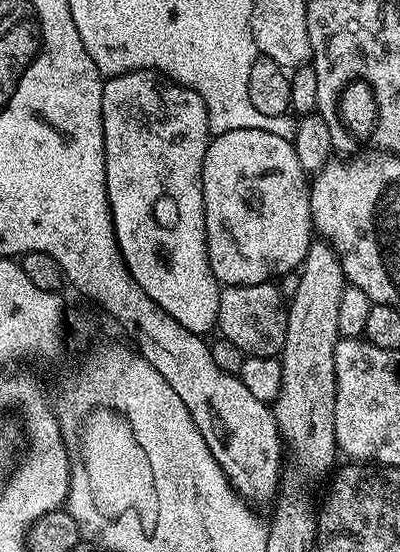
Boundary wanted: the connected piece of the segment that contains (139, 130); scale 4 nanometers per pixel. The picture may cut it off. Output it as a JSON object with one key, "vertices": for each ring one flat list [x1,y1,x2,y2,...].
{"vertices":[[128,71,122,75,110,75,103,82,103,141,105,142,105,180,109,194,109,212,113,218,113,232,121,250,121,256,130,277,137,282,143,293,156,303,161,310,167,312,175,322,183,325,183,329,201,337,204,331,217,327,217,314,221,292,217,279,213,276,208,261,208,245,205,236,205,206,203,205,203,189,201,188,201,174,205,150,209,147,211,132,209,129,209,114,203,105,203,97,183,85,174,83,156,71]]}

